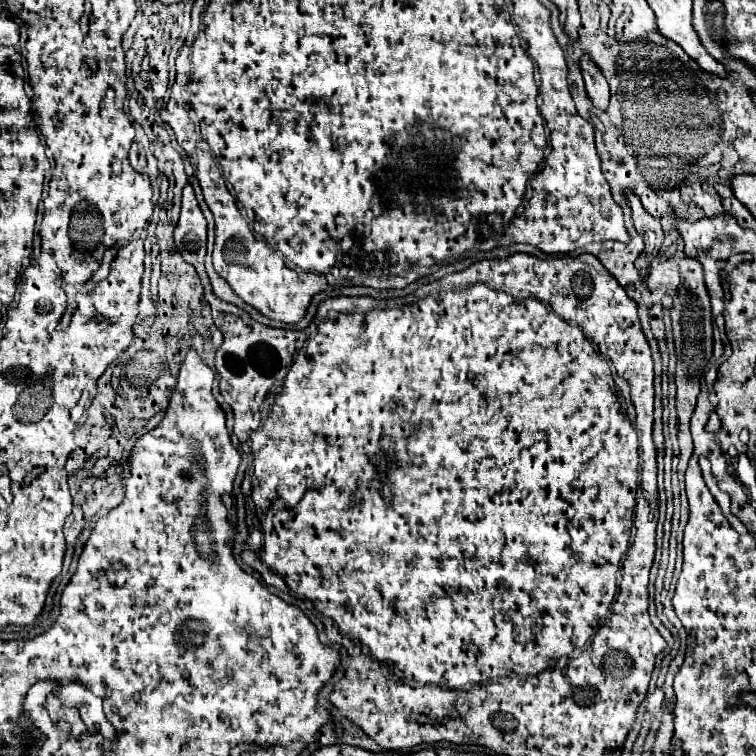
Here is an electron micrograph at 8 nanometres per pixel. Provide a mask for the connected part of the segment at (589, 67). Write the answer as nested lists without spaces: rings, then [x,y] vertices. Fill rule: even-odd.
[[[584,53],[580,57],[580,69],[582,69],[582,77],[584,77],[584,83],[586,83],[588,97],[592,99],[592,103],[598,109],[606,109],[608,99],[610,99],[610,87],[608,87],[606,77],[602,75],[600,67],[590,59],[588,53]]]

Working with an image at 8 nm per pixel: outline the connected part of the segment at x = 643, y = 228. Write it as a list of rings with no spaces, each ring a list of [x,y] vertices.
[[[626,193],[626,199],[628,199],[628,205],[632,209],[632,221],[634,221],[634,227],[638,231],[638,235],[642,235],[646,247],[642,251],[642,255],[636,259],[636,267],[640,269],[642,275],[646,275],[646,267],[650,265],[650,261],[656,257],[662,241],[664,241],[664,233],[662,233],[662,227],[660,227],[660,221],[656,221],[652,215],[648,215],[640,203],[640,199],[634,195],[634,193]]]

